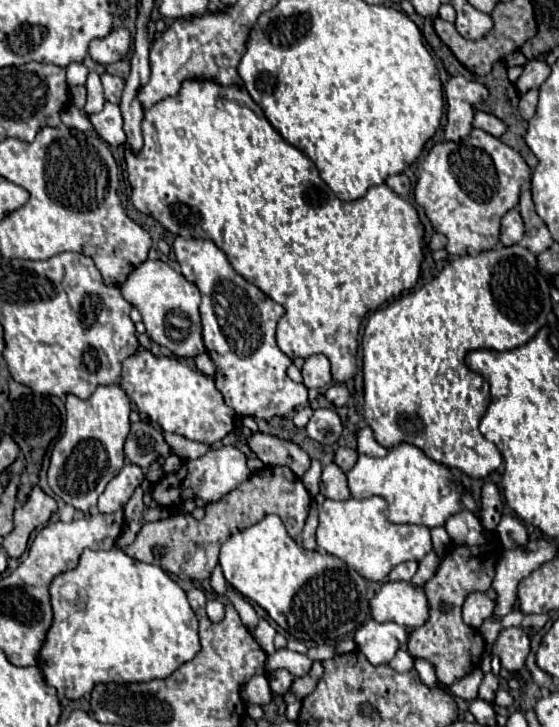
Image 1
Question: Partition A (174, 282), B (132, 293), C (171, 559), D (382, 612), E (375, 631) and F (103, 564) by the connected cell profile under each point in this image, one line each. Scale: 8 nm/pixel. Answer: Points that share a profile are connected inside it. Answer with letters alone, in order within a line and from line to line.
A B
C
D
E
F

